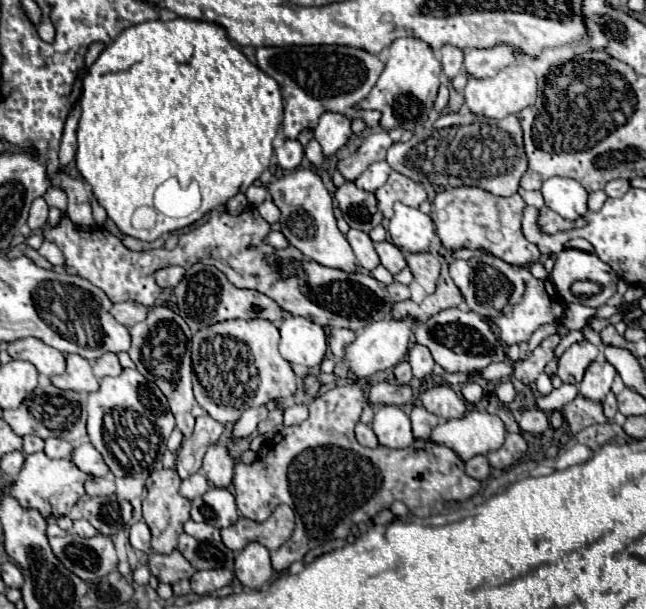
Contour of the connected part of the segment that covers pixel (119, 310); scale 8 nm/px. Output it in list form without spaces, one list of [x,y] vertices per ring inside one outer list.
[[[122,301],[122,303],[114,303],[110,309],[112,317],[126,327],[132,327],[132,323],[138,323],[140,319],[146,319],[148,307],[134,303],[134,301]]]

